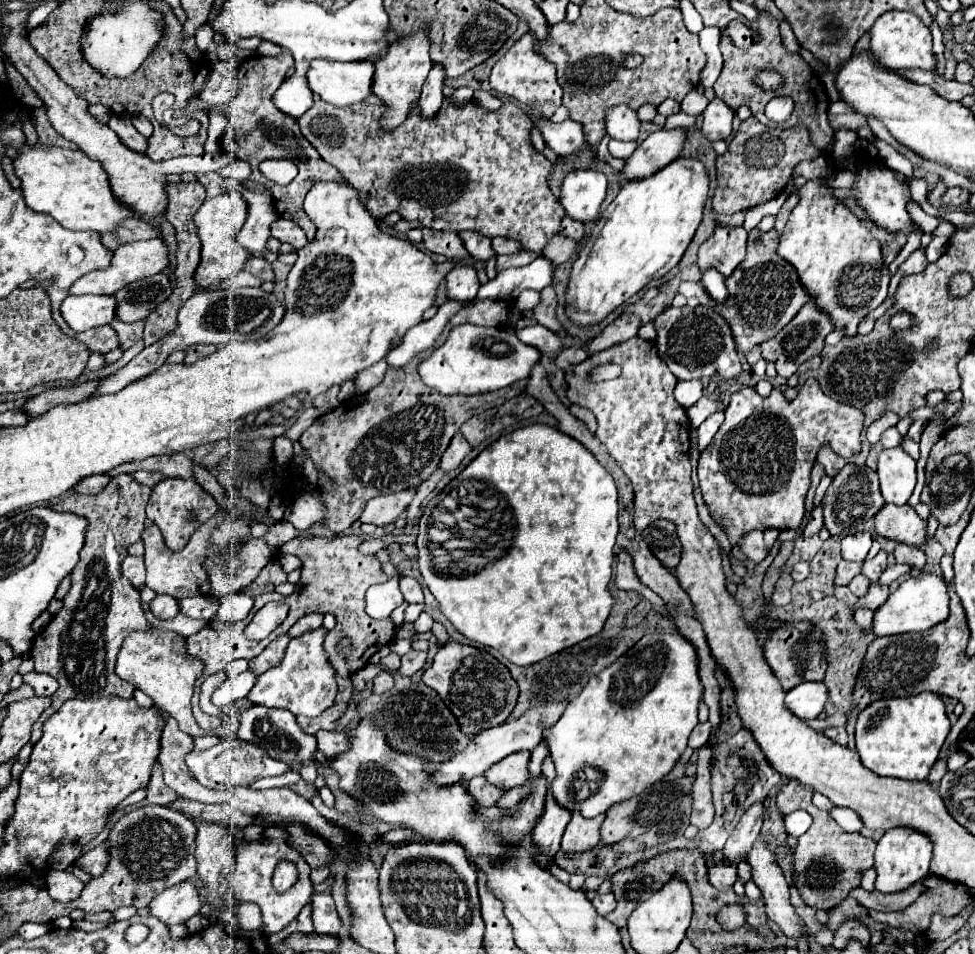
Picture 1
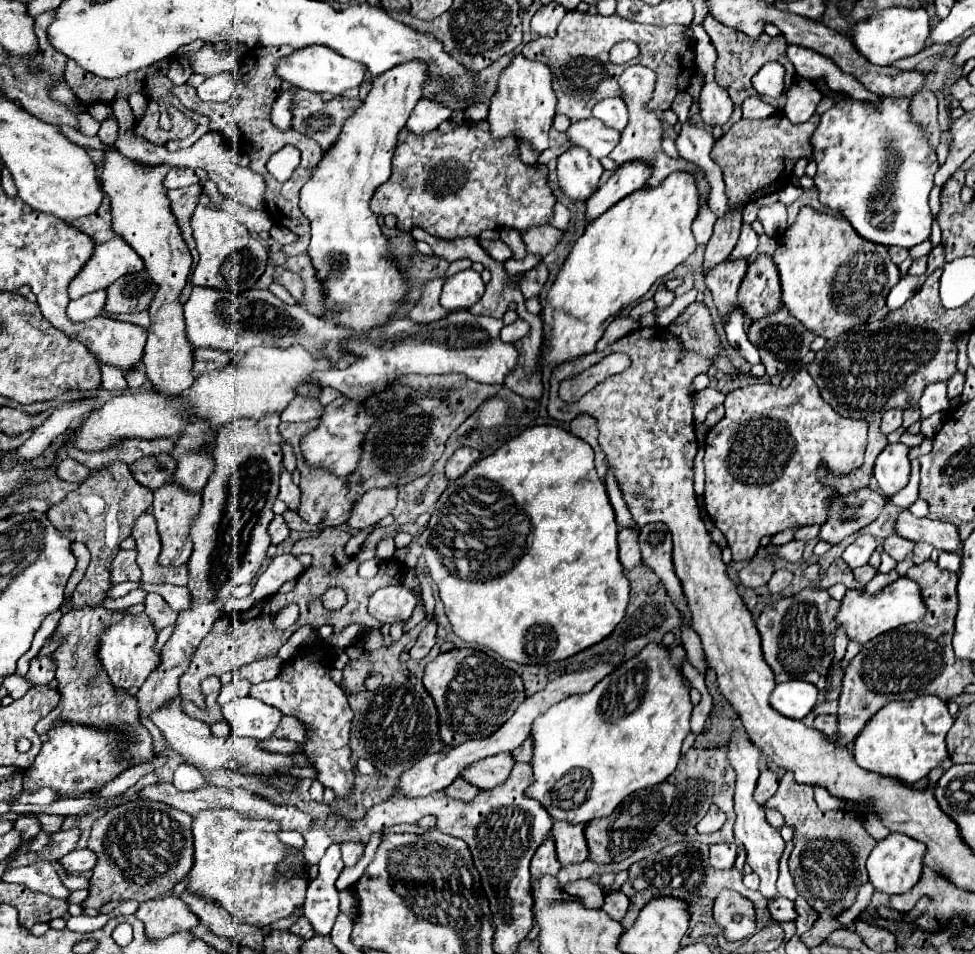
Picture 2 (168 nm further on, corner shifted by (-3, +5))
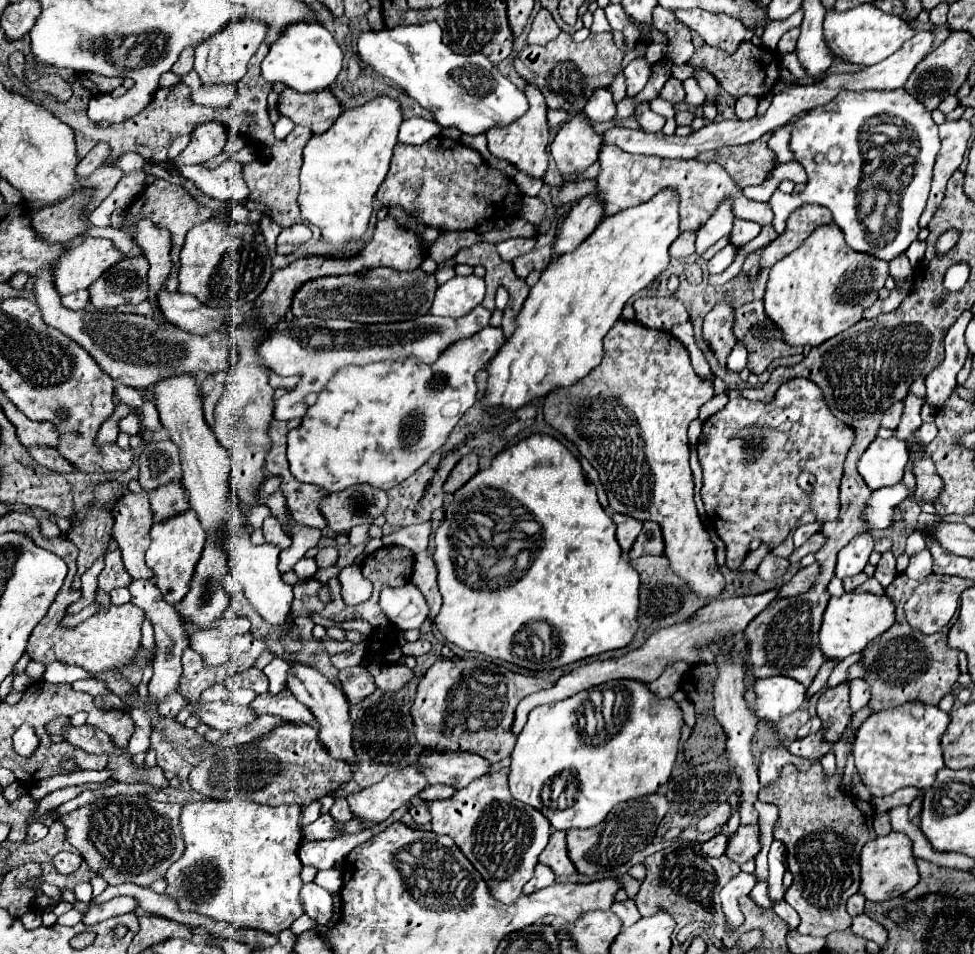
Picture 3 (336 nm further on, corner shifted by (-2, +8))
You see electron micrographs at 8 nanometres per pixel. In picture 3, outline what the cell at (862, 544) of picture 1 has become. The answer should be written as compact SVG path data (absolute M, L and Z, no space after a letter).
M871 533L855 535L849 541L849 545L837 555L835 575L839 579L845 579L845 577L853 577L853 575L861 573L869 561L871 551L873 551L873 535Z

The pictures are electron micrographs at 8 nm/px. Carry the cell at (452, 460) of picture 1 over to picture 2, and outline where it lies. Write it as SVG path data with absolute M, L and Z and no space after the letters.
M468 446L458 448L458 450L450 456L450 460L446 462L446 476L452 478L452 480L458 478L458 476L462 476L478 458L480 458L480 452L478 452L478 450L472 450L472 448L468 448Z

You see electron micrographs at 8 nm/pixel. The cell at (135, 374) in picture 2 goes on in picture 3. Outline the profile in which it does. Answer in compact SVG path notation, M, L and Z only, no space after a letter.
M145 401L142 407L142 413L144 416L143 423L147 429L154 431L159 428L161 424L158 411L153 401Z

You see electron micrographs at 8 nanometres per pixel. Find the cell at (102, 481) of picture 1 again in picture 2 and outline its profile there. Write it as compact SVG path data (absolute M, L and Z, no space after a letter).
M72 458L62 460L60 466L56 468L58 478L62 478L62 480L66 480L66 482L76 482L76 484L82 484L82 482L88 478L90 472L92 472L92 470L90 470L88 466L80 464L80 462L72 460Z

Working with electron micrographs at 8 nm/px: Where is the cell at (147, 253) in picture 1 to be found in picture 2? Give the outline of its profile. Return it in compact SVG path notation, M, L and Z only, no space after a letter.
M116 236L112 238L112 242L96 246L88 264L70 282L68 294L74 300L88 292L106 290L124 274L140 270L144 270L144 260L132 250L132 246L128 246L128 242L124 242L124 238Z

